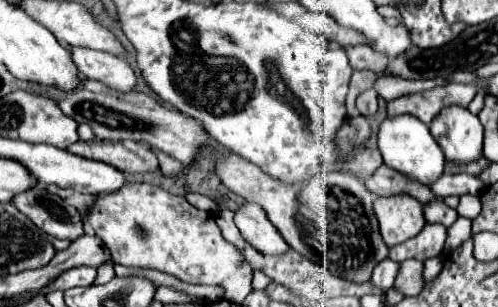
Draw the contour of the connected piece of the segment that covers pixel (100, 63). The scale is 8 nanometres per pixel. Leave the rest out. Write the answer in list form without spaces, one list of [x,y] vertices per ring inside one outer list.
[[[69,45],[67,49],[71,51],[71,59],[75,61],[77,69],[85,77],[101,81],[121,93],[135,91],[135,73],[127,61],[95,49],[79,49],[73,45]]]

